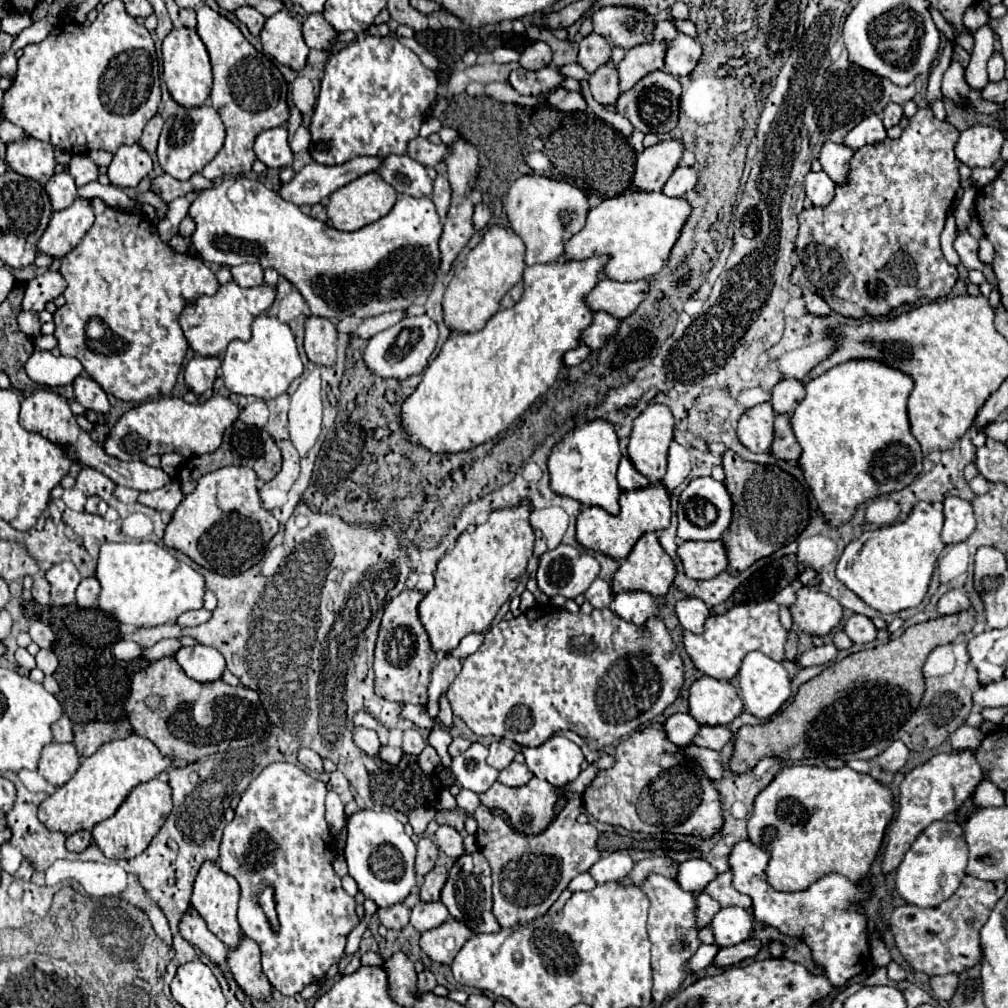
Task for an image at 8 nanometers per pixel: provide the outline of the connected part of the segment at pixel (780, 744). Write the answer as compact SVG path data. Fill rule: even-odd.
M962 613L948 615L948 617L936 617L936 619L932 619L932 621L926 621L926 623L918 623L918 625L908 627L908 629L902 633L902 637L898 637L898 639L892 639L892 641L888 641L888 643L884 643L884 645L874 647L874 649L864 649L864 651L852 653L852 655L844 657L842 661L836 661L836 663L830 665L826 671L822 671L818 677L812 677L810 681L806 681L804 685L800 685L798 693L794 695L792 703L784 709L784 713L774 715L768 723L742 727L742 729L736 733L736 737L734 737L734 753L732 753L732 759L730 759L730 771L732 771L734 775L742 775L742 773L754 769L754 765L756 765L760 759L764 759L764 757L776 757L776 759L780 759L780 761L798 761L798 759L818 757L818 755L820 755L820 757L842 757L842 755L850 755L850 753L856 753L856 751L860 751L860 749L866 749L866 747L870 747L870 745L874 745L874 747L882 747L882 745L890 743L890 741L894 739L896 731L900 729L900 725L904 725L904 721L908 721L908 717L910 717L910 715L916 711L916 707L920 705L920 697L922 697L922 693L924 693L922 665L924 665L926 657L930 655L930 651L932 651L934 647L938 647L938 645L946 645L946 643L952 643L960 633L962 633Z

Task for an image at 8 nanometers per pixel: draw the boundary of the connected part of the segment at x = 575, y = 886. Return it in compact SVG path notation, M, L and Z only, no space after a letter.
M580 873L580 875L574 877L574 879L570 881L570 885L568 885L568 889L570 889L572 893L576 893L576 891L592 891L594 887L596 887L596 883L592 881L590 873Z

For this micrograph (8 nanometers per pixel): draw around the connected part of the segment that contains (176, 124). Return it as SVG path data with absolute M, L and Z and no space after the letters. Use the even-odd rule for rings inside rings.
M204 105L198 109L178 107L176 115L168 117L158 141L158 163L160 167L178 181L188 181L194 173L200 173L222 149L224 145L224 125L216 109Z

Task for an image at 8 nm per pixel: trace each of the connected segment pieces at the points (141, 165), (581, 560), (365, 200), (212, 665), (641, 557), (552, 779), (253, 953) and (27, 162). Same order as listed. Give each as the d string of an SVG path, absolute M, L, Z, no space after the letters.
M122 145L108 165L108 179L116 187L136 187L152 169L152 159L140 145Z
M558 545L552 551L546 551L538 563L538 589L548 595L562 595L574 599L584 593L590 583L598 577L598 561L570 545Z
M372 171L332 193L330 203L328 203L328 219L330 219L332 227L336 227L340 231L356 231L356 229L362 229L362 227L378 221L380 217L384 217L394 207L396 199L398 199L396 189L390 183L386 183L376 171Z
M194 645L194 647L180 647L174 653L176 663L184 669L184 673L200 683L218 681L224 671L224 657L216 653L216 649L206 645Z
M646 533L644 537L638 539L638 543L634 545L634 549L630 551L630 555L620 561L620 569L616 571L614 579L612 579L612 591L614 593L622 593L622 591L646 591L654 597L666 595L672 581L674 581L676 569L672 559L668 557L668 553L660 547L658 539L654 533Z
M552 737L540 747L524 749L526 767L538 779L546 779L554 787L562 787L580 775L584 755L576 743L566 737Z
M244 937L240 947L228 953L228 967L236 983L250 999L258 999L258 1001L272 999L272 985L262 971L260 949L252 939Z
M32 137L8 145L6 161L16 173L40 181L42 185L54 175L54 167L56 167L52 145L36 141Z

